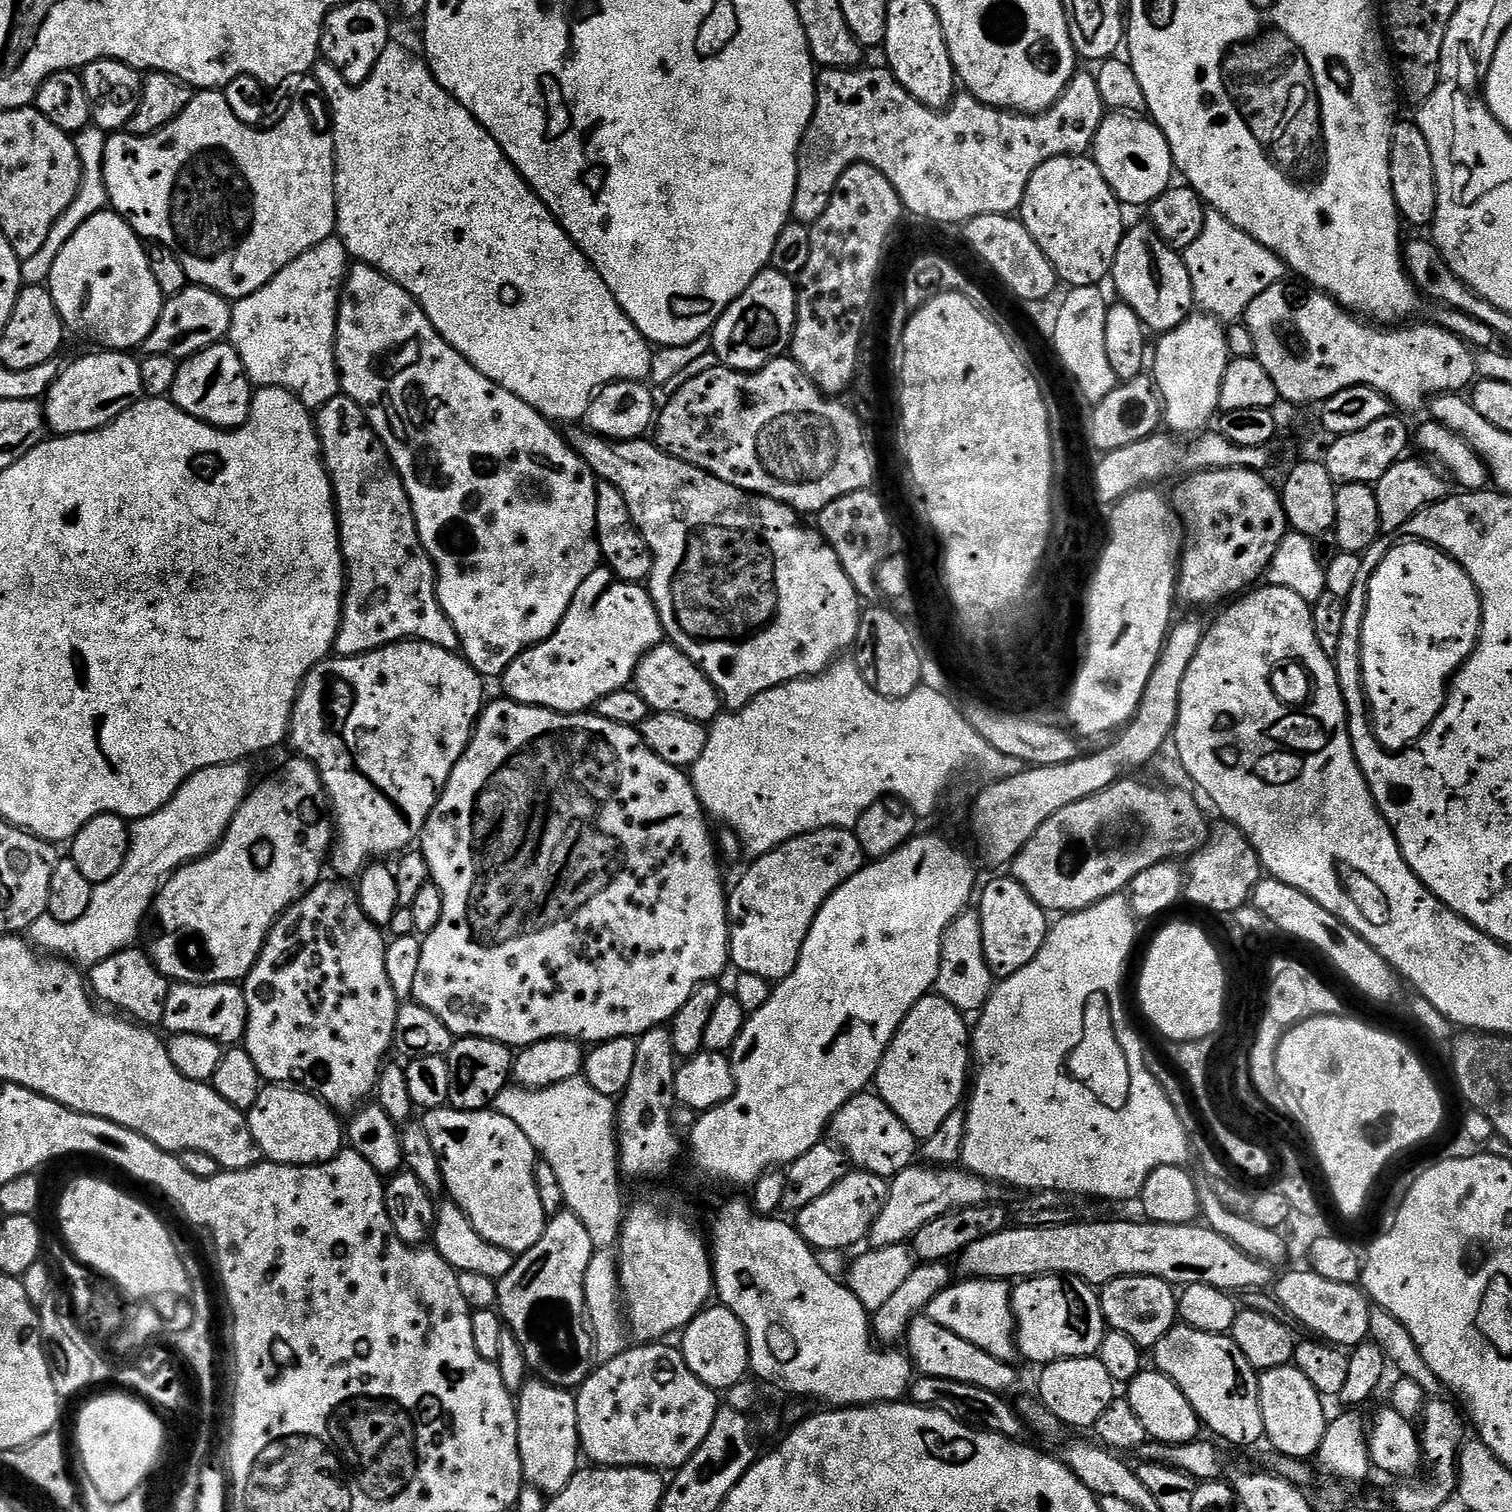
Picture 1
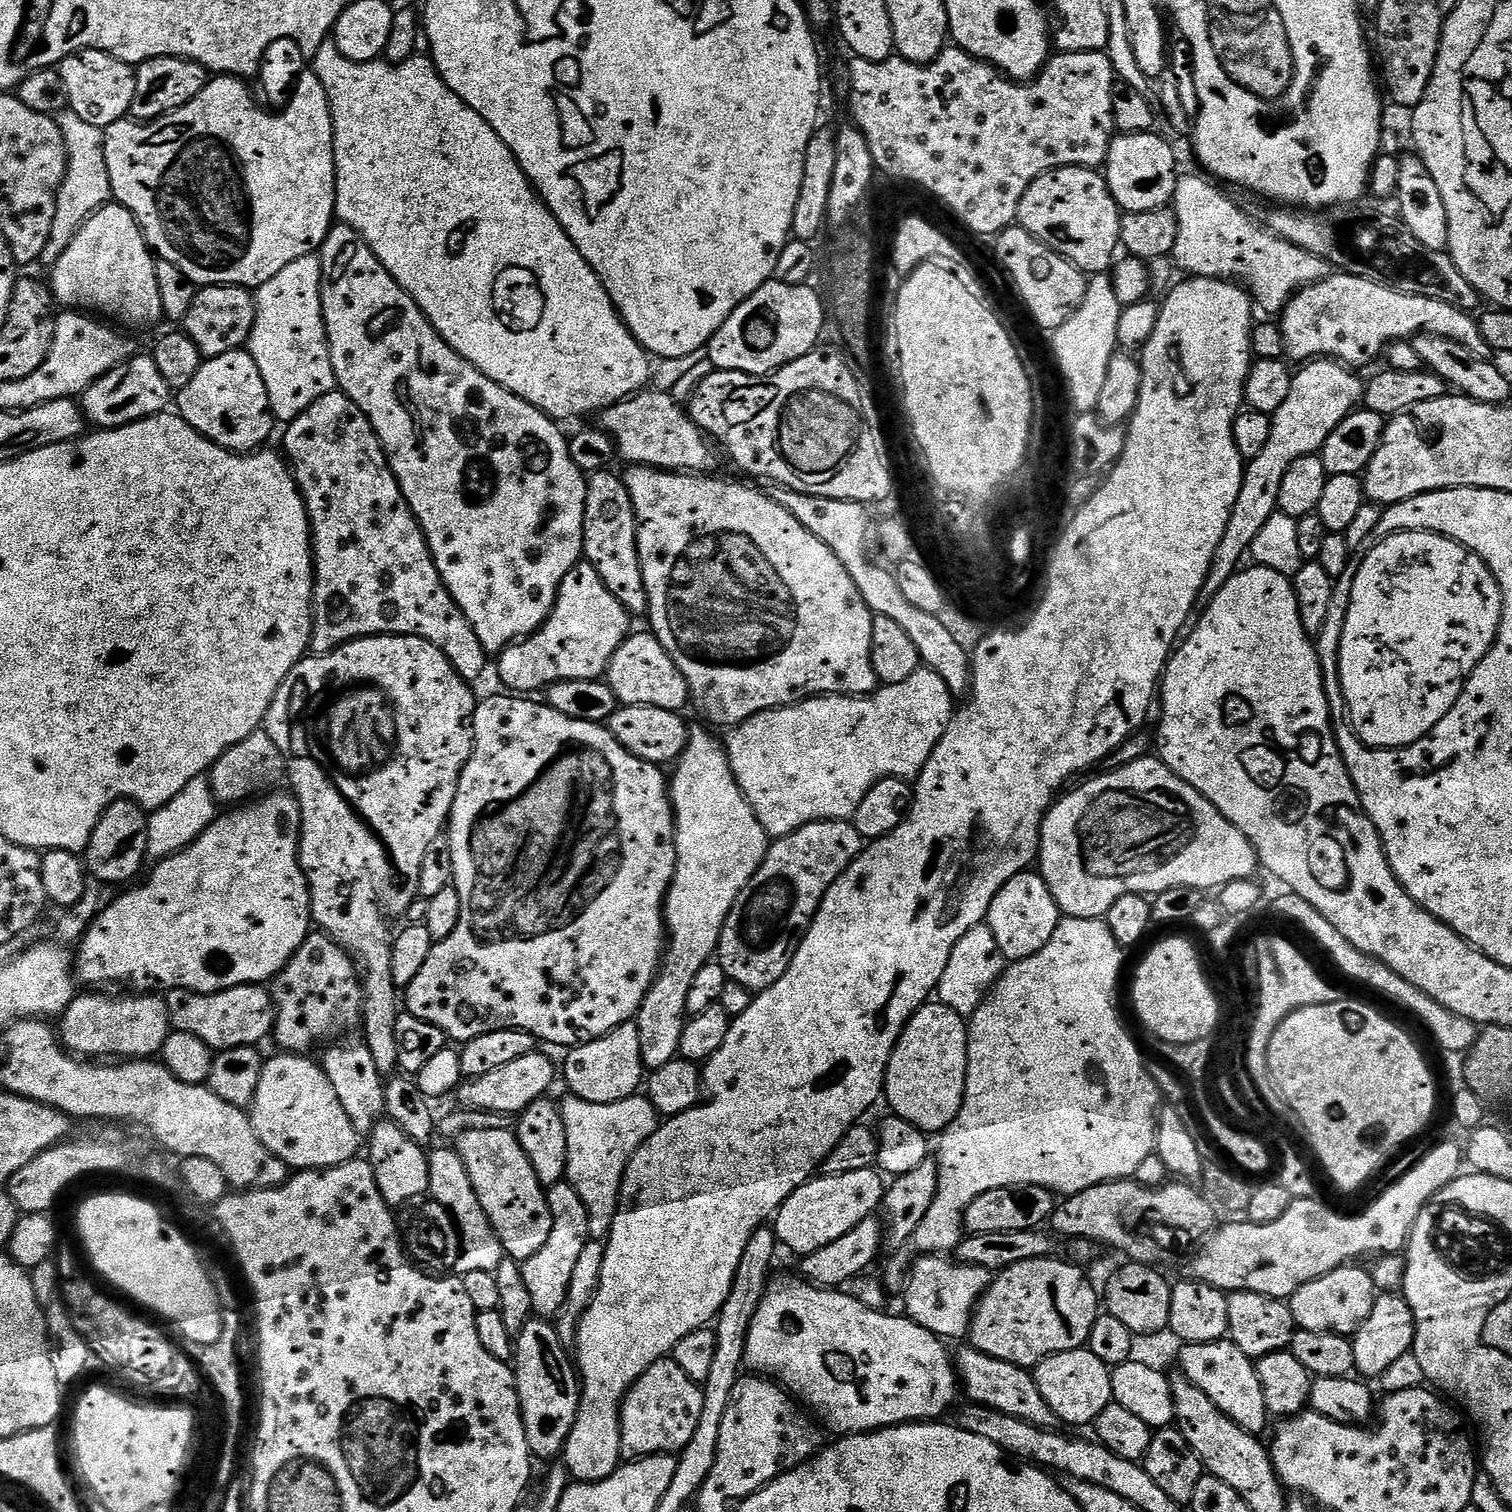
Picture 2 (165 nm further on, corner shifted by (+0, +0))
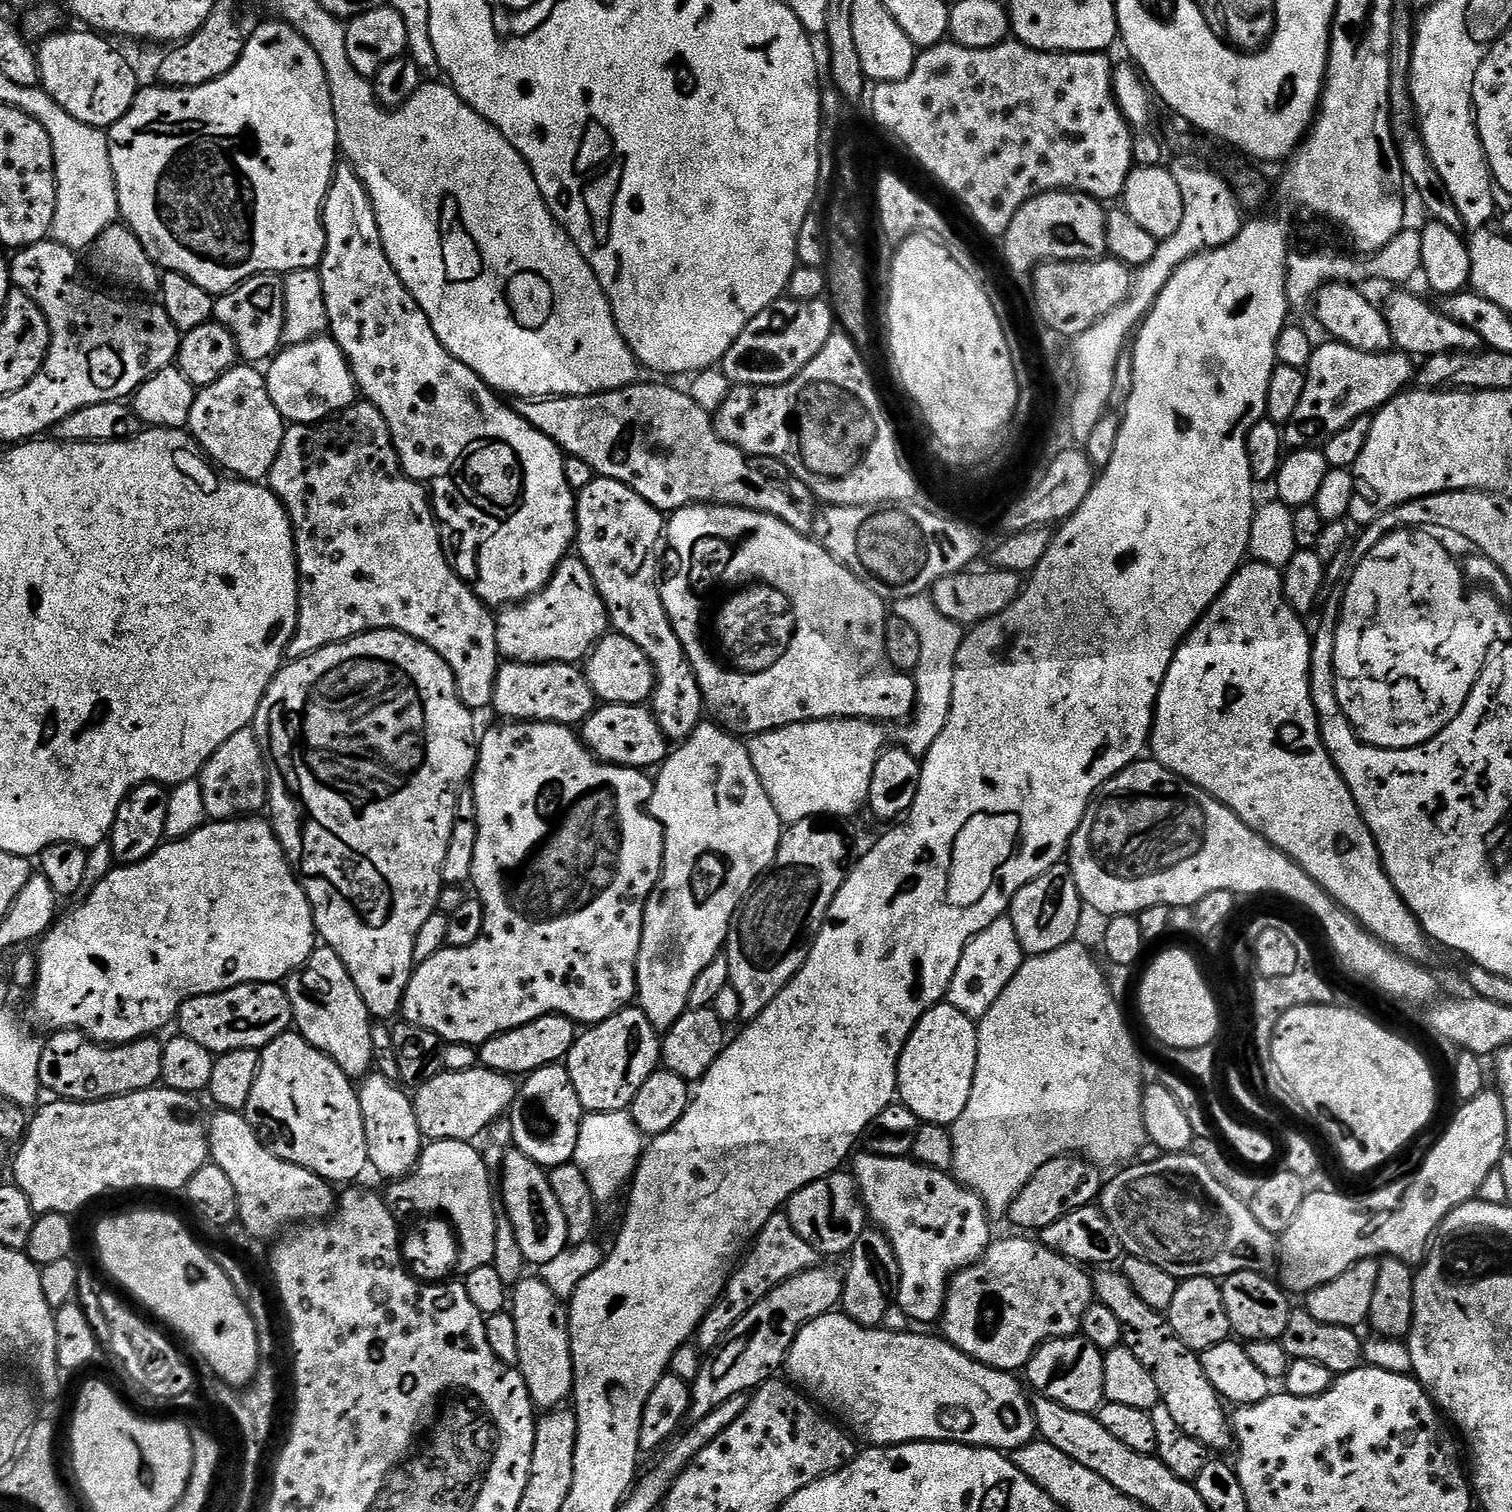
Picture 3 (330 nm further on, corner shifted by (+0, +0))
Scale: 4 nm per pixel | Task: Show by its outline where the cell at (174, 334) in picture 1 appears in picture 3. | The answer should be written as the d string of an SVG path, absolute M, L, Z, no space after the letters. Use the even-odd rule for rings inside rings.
M263 272L251 276L229 292L217 295L214 300L215 323L226 326L236 342L239 359L244 362L271 361L281 351L284 339L284 319L286 318L286 294L284 276L275 272Z

